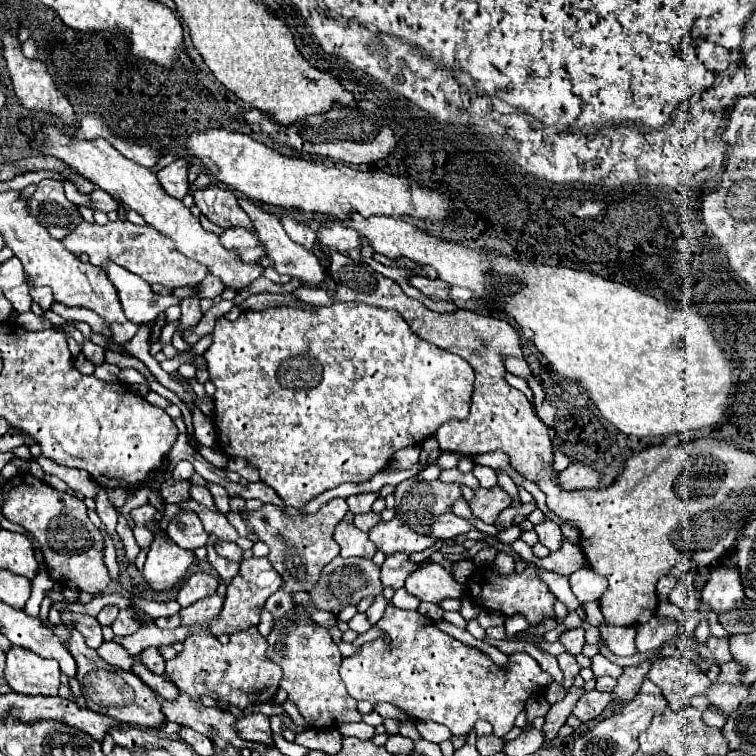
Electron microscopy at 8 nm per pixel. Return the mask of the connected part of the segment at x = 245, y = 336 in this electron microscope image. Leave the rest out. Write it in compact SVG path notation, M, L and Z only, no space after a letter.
M332 304L318 308L318 312L304 312L296 306L278 306L278 308L266 308L266 310L244 310L236 322L226 320L224 316L216 320L214 332L212 332L212 346L204 352L204 358L208 362L210 380L216 386L214 394L214 424L218 428L220 436L220 448L226 456L242 458L250 462L264 484L276 490L276 494L284 500L286 506L292 506L300 510L310 500L314 500L318 494L336 488L344 482L362 484L368 482L374 474L384 470L392 458L394 452L400 448L422 444L426 438L432 438L436 430L448 422L448 420L464 420L468 416L470 408L470 396L472 396L472 382L474 382L474 370L456 354L442 350L438 346L432 346L430 342L424 342L416 338L416 334L410 330L410 326L404 322L400 314L394 310L374 308L368 304Z

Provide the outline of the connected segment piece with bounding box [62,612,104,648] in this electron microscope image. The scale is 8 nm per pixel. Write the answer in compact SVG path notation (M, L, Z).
M62 612L62 618L72 618L72 622L76 622L76 628L82 632L86 644L90 648L100 648L102 640L102 630L100 624L94 616L86 616L86 614L74 614L74 612Z

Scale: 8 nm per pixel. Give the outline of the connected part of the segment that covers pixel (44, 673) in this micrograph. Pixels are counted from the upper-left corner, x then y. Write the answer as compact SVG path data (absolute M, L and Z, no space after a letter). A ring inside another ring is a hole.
M12 646L6 654L6 682L18 694L56 696L60 688L60 666L56 660L40 658L30 650Z

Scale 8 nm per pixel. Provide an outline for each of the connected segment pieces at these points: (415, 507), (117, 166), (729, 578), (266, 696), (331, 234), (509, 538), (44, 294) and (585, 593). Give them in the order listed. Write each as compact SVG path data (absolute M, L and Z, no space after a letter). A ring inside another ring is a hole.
M410 478L410 480L404 480L396 486L396 518L406 524L410 530L414 530L416 534L424 534L428 536L432 524L436 522L438 516L446 514L452 510L454 502L458 498L462 498L462 492L460 492L460 486L456 483L440 482L440 480L424 481L416 480L416 478Z
M48 124L48 126L42 126L42 130L36 134L32 144L42 154L60 158L72 170L76 170L84 178L92 180L98 188L102 188L110 196L118 198L126 208L138 212L146 220L146 224L154 226L156 230L160 230L162 234L172 238L172 242L174 242L178 252L182 252L184 256L188 256L188 258L192 258L196 262L204 262L208 266L210 274L220 276L224 286L236 290L236 294L244 292L256 278L262 276L264 268L260 264L246 264L236 254L224 250L224 246L220 246L218 236L212 234L212 232L206 232L200 226L198 218L194 218L190 214L190 210L182 204L182 200L168 198L168 194L164 194L164 190L160 190L160 184L156 182L156 174L154 172L150 172L148 168L144 168L144 166L128 160L126 156L122 156L104 138L84 140L84 138L76 138L70 132L58 130L56 126Z
M716 568L702 588L702 602L716 614L730 612L744 598L742 580L736 568Z
M214 594L212 598L204 598L202 602L196 602L180 610L182 626L188 628L188 636L182 642L184 650L178 652L172 660L166 660L164 676L180 692L186 692L196 702L200 700L200 696L212 696L218 702L224 702L228 706L238 706L242 710L250 704L272 702L278 692L282 674L280 674L280 666L276 666L270 658L266 658L268 642L258 632L258 628L250 626L248 630L240 630L232 634L228 644L220 644L218 638L210 634L210 622L220 614L222 604L224 598Z
M328 222L326 226L322 226L318 230L318 242L328 248L336 248L336 250L344 252L348 248L360 246L360 236L356 236L356 232L352 228L346 228L336 222Z
M513 524L510 528L499 532L496 536L492 537L497 542L510 543L515 542L522 534L518 525Z
M30 286L30 296L36 304L40 304L44 310L50 308L50 304L54 302L52 298L52 290L48 290L48 286L42 286L42 288L36 288L36 286Z
M580 568L570 576L570 586L580 602L590 602L590 600L598 600L604 594L608 582L604 576L598 576L590 568Z

